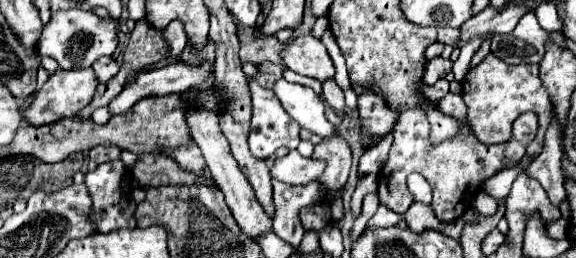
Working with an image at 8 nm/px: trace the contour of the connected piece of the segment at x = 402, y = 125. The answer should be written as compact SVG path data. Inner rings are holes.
M424 107L406 109L394 127L394 143L388 155L386 165L378 173L378 197L380 203L386 203L394 213L404 215L408 207L414 203L414 195L406 187L406 177L410 173L420 173L426 177L426 181L432 187L434 193L434 211L436 217L444 223L450 223L458 219L466 211L466 193L468 203L472 195L476 193L476 187L492 173L502 169L502 157L508 157L512 161L520 161L526 153L526 147L534 141L538 131L538 117L536 113L528 111L520 115L512 125L512 137L506 143L493 144L489 147L482 145L474 133L468 129L466 123L462 123L460 133L444 143L432 145L430 143L430 123L426 117Z

